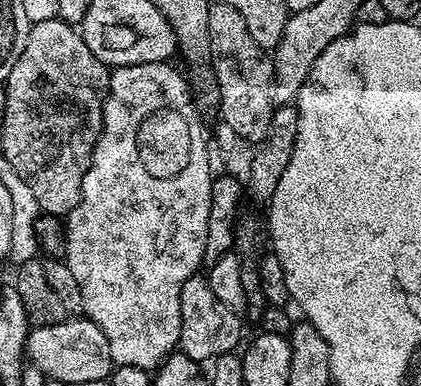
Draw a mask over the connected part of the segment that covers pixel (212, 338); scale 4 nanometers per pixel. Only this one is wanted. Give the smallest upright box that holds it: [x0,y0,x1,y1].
[178,274,244,362]

